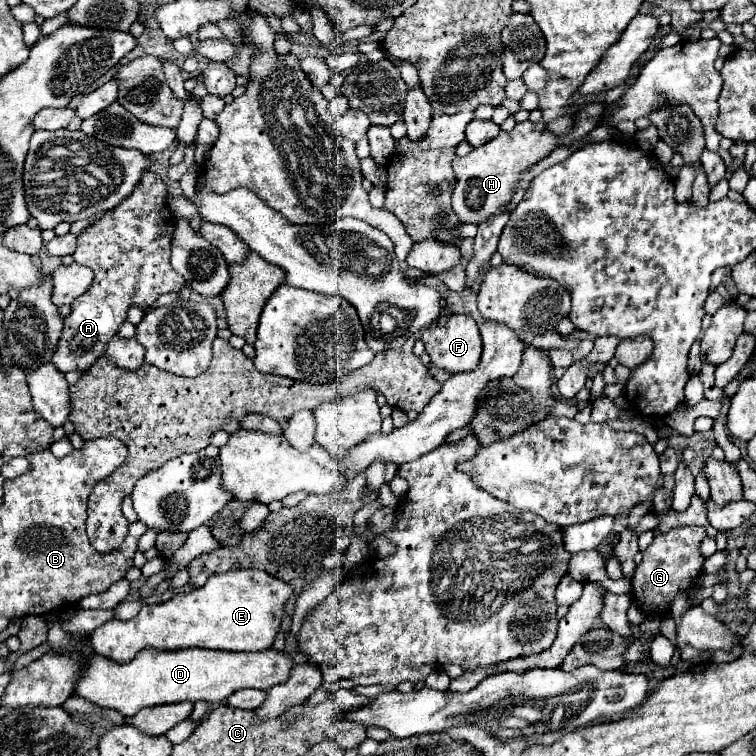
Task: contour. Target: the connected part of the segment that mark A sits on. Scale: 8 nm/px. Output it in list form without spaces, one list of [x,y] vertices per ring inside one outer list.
[[[148,170],[132,196],[126,196],[112,212],[106,212],[80,232],[78,248],[72,256],[76,264],[88,266],[94,272],[94,280],[88,292],[72,302],[72,312],[64,318],[64,330],[52,356],[52,364],[60,372],[86,372],[104,356],[108,340],[118,332],[132,306],[148,310],[158,296],[180,292],[186,282],[170,266],[174,224],[176,218],[166,204],[166,184],[158,174]]]

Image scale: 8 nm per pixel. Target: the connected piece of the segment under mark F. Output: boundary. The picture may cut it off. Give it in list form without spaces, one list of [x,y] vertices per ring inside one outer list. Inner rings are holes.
[[[452,314],[444,328],[426,328],[422,334],[422,342],[426,346],[426,354],[432,358],[432,364],[450,374],[472,372],[482,358],[482,338],[478,332],[478,324],[468,314]]]

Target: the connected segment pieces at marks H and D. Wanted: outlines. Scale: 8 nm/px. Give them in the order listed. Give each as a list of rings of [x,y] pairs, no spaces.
[[[520,122],[510,132],[500,132],[494,140],[480,148],[472,148],[470,154],[462,158],[454,158],[452,168],[456,174],[452,208],[460,216],[460,222],[482,224],[488,216],[496,214],[508,200],[512,198],[514,184],[518,182],[518,174],[530,164],[542,160],[556,148],[556,136],[546,130],[544,122]]]
[[[188,648],[180,652],[142,650],[126,664],[114,664],[102,656],[92,656],[86,676],[76,686],[76,694],[102,706],[114,708],[124,716],[134,716],[146,706],[174,702],[224,702],[232,692],[242,688],[270,690],[290,678],[294,662],[288,652],[268,648],[264,652],[220,652]]]

